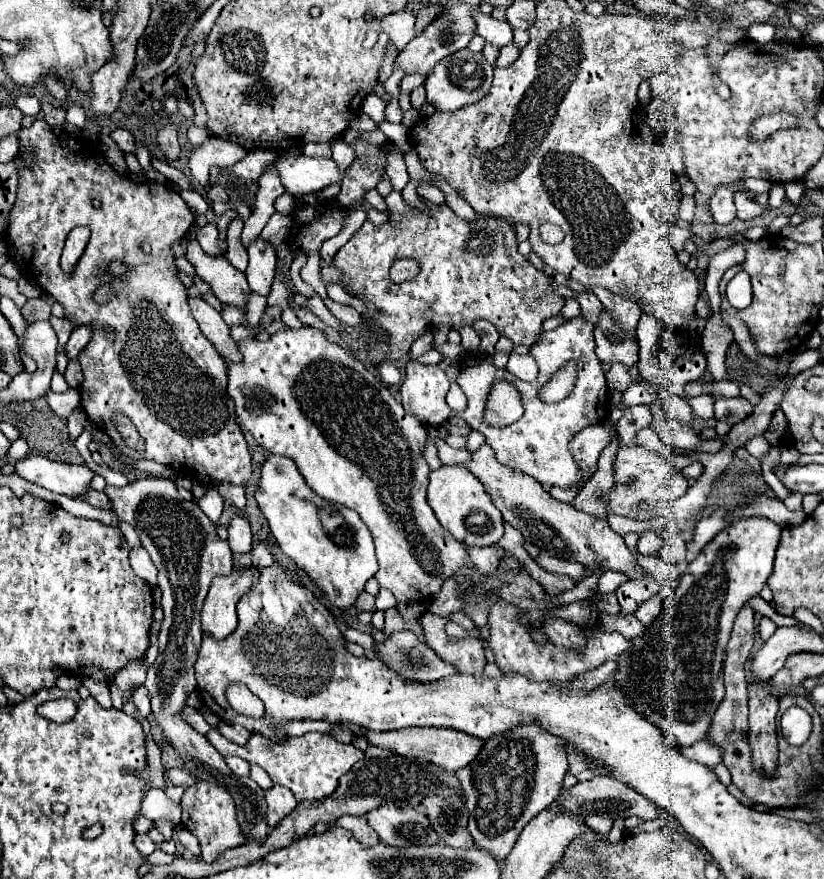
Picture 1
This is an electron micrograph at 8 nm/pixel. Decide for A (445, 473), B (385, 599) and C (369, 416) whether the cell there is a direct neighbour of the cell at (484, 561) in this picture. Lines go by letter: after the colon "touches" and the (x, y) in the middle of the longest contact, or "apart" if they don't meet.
A: touches (482, 546)
B: apart
C: touches (468, 557)

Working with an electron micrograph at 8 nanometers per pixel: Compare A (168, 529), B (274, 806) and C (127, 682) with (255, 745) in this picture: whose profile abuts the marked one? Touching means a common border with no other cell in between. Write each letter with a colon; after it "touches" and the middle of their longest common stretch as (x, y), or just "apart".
A: touches (214, 746)
B: touches (288, 789)
C: apart

